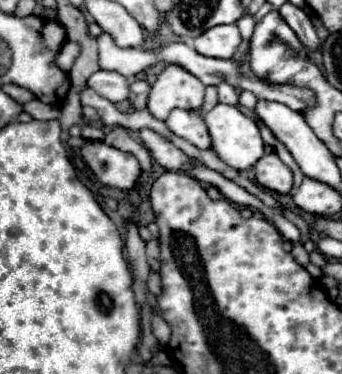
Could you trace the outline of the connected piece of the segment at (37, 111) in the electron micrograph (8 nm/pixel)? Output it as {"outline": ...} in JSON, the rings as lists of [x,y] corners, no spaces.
{"outline":[[[32,99],[28,103],[22,103],[22,109],[26,113],[30,113],[34,119],[40,119],[40,121],[48,121],[48,119],[58,119],[60,117],[60,109],[58,107],[52,107],[52,105],[46,105],[38,99]]]}

